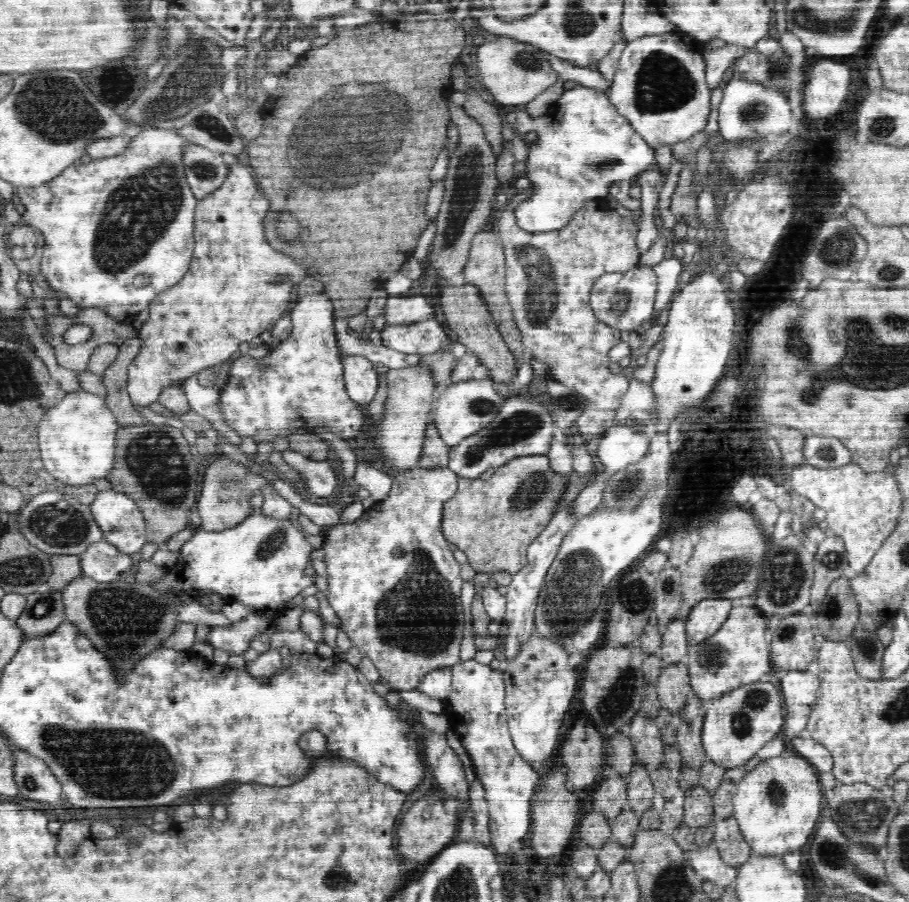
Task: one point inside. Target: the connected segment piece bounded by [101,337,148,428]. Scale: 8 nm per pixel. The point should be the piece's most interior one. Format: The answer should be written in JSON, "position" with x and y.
{"position":[114,378]}

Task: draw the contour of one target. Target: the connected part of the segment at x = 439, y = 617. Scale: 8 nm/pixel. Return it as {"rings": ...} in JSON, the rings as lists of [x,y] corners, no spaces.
{"rings":[[[418,466],[416,469],[407,470],[394,476],[390,492],[381,503],[377,503],[371,509],[365,510],[353,523],[338,523],[330,527],[330,534],[326,536],[326,540],[322,549],[325,551],[323,561],[328,566],[328,582],[330,582],[330,594],[328,600],[332,604],[332,608],[336,610],[339,617],[341,629],[344,630],[351,639],[352,644],[364,650],[366,656],[375,664],[381,674],[381,680],[389,684],[392,691],[403,691],[416,689],[419,682],[432,670],[440,667],[450,666],[460,663],[460,643],[464,636],[464,609],[462,609],[462,601],[460,601],[460,589],[464,582],[461,576],[461,565],[455,559],[453,552],[450,551],[450,543],[443,535],[443,508],[447,501],[455,496],[458,490],[459,477],[450,467],[440,469],[422,469]]]}

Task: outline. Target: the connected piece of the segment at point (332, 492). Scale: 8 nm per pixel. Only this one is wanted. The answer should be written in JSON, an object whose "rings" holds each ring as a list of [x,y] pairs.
{"rings":[[[290,448],[284,449],[282,456],[302,476],[308,492],[320,498],[332,498],[339,494],[336,490],[336,474],[327,459],[314,461]]]}

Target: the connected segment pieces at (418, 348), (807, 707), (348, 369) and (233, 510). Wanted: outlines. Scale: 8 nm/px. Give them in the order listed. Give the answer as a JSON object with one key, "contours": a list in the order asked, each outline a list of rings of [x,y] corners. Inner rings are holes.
{"contours":[[[[434,317],[429,319],[416,323],[385,326],[380,332],[382,344],[398,352],[419,354],[422,357],[438,352],[445,347],[443,344],[451,334],[445,332],[445,328],[442,328],[442,324]]],[[[790,670],[780,681],[787,710],[782,736],[787,742],[805,734],[819,684],[819,676],[808,670]]],[[[343,356],[343,377],[353,402],[369,404],[378,390],[378,375],[373,363],[363,356]]],[[[213,461],[205,470],[204,484],[197,499],[197,509],[201,518],[199,528],[204,532],[220,532],[240,523],[246,515],[254,511],[250,505],[250,497],[259,493],[262,486],[270,486],[270,480],[262,474],[250,470],[238,461]]]]}

